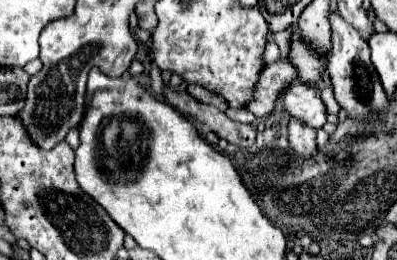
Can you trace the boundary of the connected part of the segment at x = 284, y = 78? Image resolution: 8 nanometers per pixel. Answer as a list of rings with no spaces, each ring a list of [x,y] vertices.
[[[290,28],[276,32],[274,34],[274,42],[280,46],[280,59],[267,65],[261,72],[260,78],[256,84],[254,100],[248,104],[248,110],[258,118],[258,120],[266,120],[276,106],[278,96],[282,94],[282,88],[286,88],[286,84],[292,84],[296,78],[294,66],[288,60],[290,52]]]

